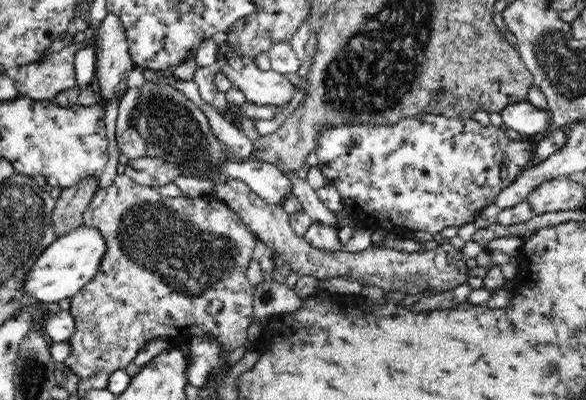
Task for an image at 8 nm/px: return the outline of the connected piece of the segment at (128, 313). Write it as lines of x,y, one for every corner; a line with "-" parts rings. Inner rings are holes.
116,175
114,183
106,189
98,189
94,192
93,198
83,211
82,225
92,225
100,230
104,236
104,242
108,245
108,253
104,255
99,265
99,272
95,275
94,280
76,292
70,298
69,313
75,317
75,334
67,339
67,344
71,347
70,357
66,358
63,363
69,367
80,379
94,377
98,373
109,373
125,367
133,361
140,349
149,341
156,337
163,337
164,327
178,329
178,333
208,335
223,349
223,353
232,353
234,349
242,347
247,342
249,333
247,329
253,320
253,295
254,287
246,278
246,269
248,262
253,259
254,249
256,249
257,238
248,229
248,226
240,219
240,216
231,210
229,206
220,202
213,197
193,198
188,196
178,196
174,198
163,197
160,189
144,186
134,182
128,175

